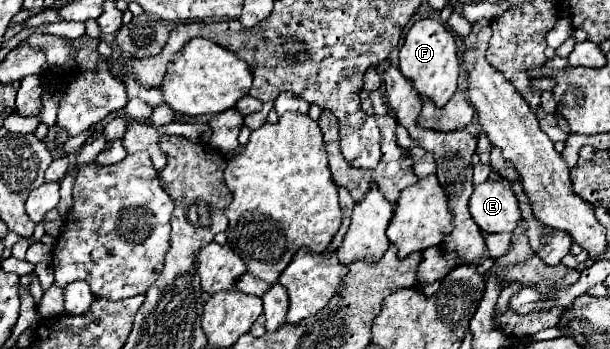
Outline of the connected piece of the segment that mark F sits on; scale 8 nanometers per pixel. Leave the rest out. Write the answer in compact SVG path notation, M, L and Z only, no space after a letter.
M431 18L417 20L409 28L405 42L399 50L399 70L407 80L411 80L413 88L421 96L433 100L437 106L445 106L453 96L453 92L457 90L457 78L461 70L455 36L439 20L431 20Z

